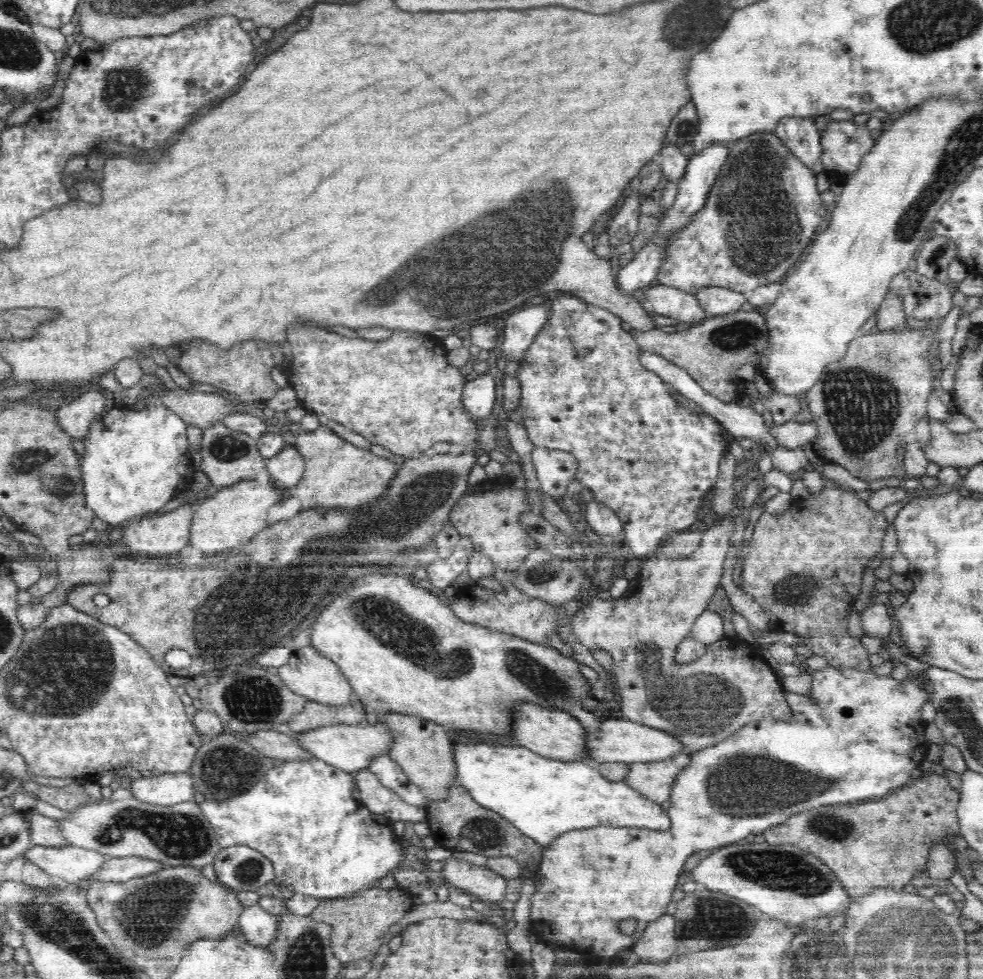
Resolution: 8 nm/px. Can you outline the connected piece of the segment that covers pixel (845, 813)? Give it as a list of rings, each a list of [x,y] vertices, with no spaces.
[[[929,771],[921,778],[913,780],[910,784],[897,788],[896,791],[881,796],[880,799],[866,801],[866,804],[834,806],[834,808],[812,808],[810,812],[802,812],[802,816],[789,816],[789,819],[780,824],[780,826],[772,827],[769,828],[769,830],[764,831],[762,838],[764,838],[768,844],[791,844],[817,856],[832,872],[834,872],[836,877],[838,877],[838,881],[840,881],[840,885],[844,887],[846,892],[850,893],[852,898],[857,899],[862,895],[869,894],[874,888],[892,888],[894,891],[902,891],[908,885],[908,882],[910,882],[910,878],[914,878],[915,876],[918,876],[920,872],[924,872],[924,864],[926,864],[926,860],[928,860],[928,850],[930,850],[930,846],[932,846],[936,840],[942,840],[948,832],[952,832],[952,834],[960,834],[961,830],[956,814],[959,796],[960,793],[952,788],[946,777]]]

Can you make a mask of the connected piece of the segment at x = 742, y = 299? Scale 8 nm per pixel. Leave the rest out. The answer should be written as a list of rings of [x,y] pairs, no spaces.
[[[706,286],[693,294],[708,317],[740,311],[747,302],[747,294],[720,286]]]

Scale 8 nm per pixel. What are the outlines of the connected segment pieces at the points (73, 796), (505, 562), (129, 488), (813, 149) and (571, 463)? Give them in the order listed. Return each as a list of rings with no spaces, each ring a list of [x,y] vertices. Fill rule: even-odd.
[[[26,780],[21,790],[65,811],[77,809],[79,806],[92,802],[92,798],[80,783],[65,787],[52,787]]]
[[[482,483],[482,486],[464,492],[464,498],[460,498],[454,504],[448,519],[452,522],[452,528],[456,528],[460,536],[464,535],[472,539],[474,551],[480,551],[490,557],[495,568],[516,570],[530,553],[538,549],[537,541],[528,536],[518,522],[520,514],[532,510],[522,490],[518,488],[494,490],[492,486],[494,484]]]
[[[165,385],[162,388],[153,386],[143,390],[142,399],[146,404],[142,410],[104,410],[92,420],[92,428],[84,436],[85,453],[81,455],[80,470],[85,506],[92,509],[100,520],[114,527],[156,514],[157,510],[178,496],[188,482],[193,482],[194,472],[186,464],[186,454],[190,447],[186,435],[187,424],[163,404],[158,393],[165,391],[168,391]]]
[[[782,118],[773,134],[810,170],[824,170],[821,134],[815,122],[808,118]]]
[[[538,446],[533,447],[531,456],[541,490],[554,501],[560,496],[565,497],[566,488],[579,467],[576,457],[562,450]]]

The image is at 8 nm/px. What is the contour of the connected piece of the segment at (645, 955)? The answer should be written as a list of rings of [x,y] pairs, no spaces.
[[[668,914],[648,923],[642,936],[634,943],[634,952],[642,962],[664,962],[676,955],[678,941],[674,924],[676,919]]]

